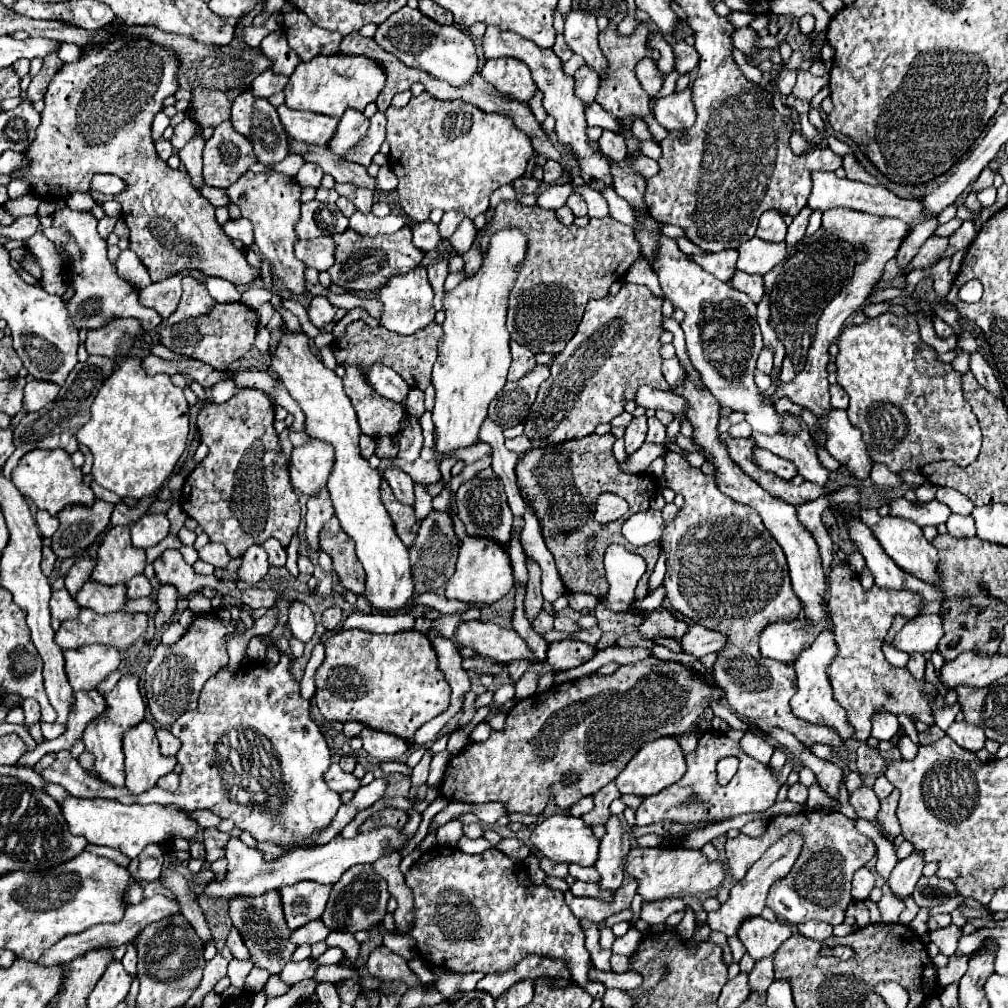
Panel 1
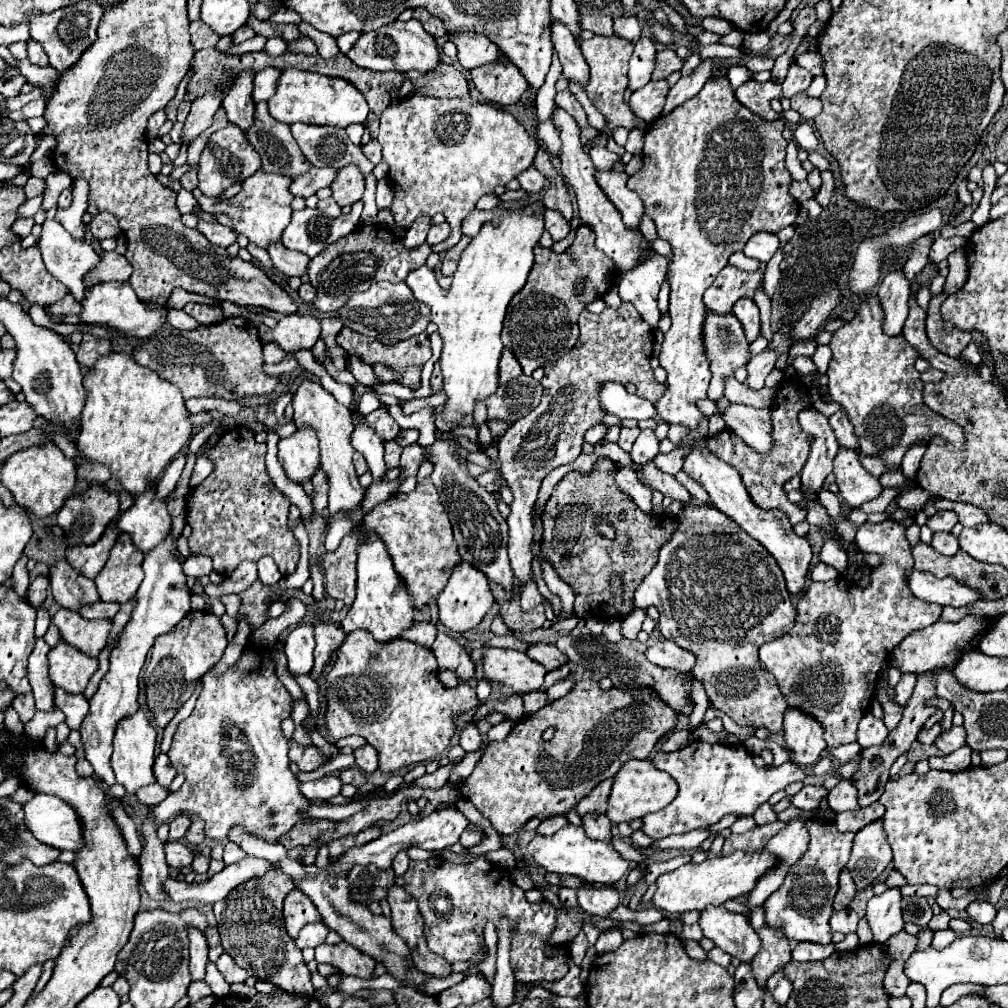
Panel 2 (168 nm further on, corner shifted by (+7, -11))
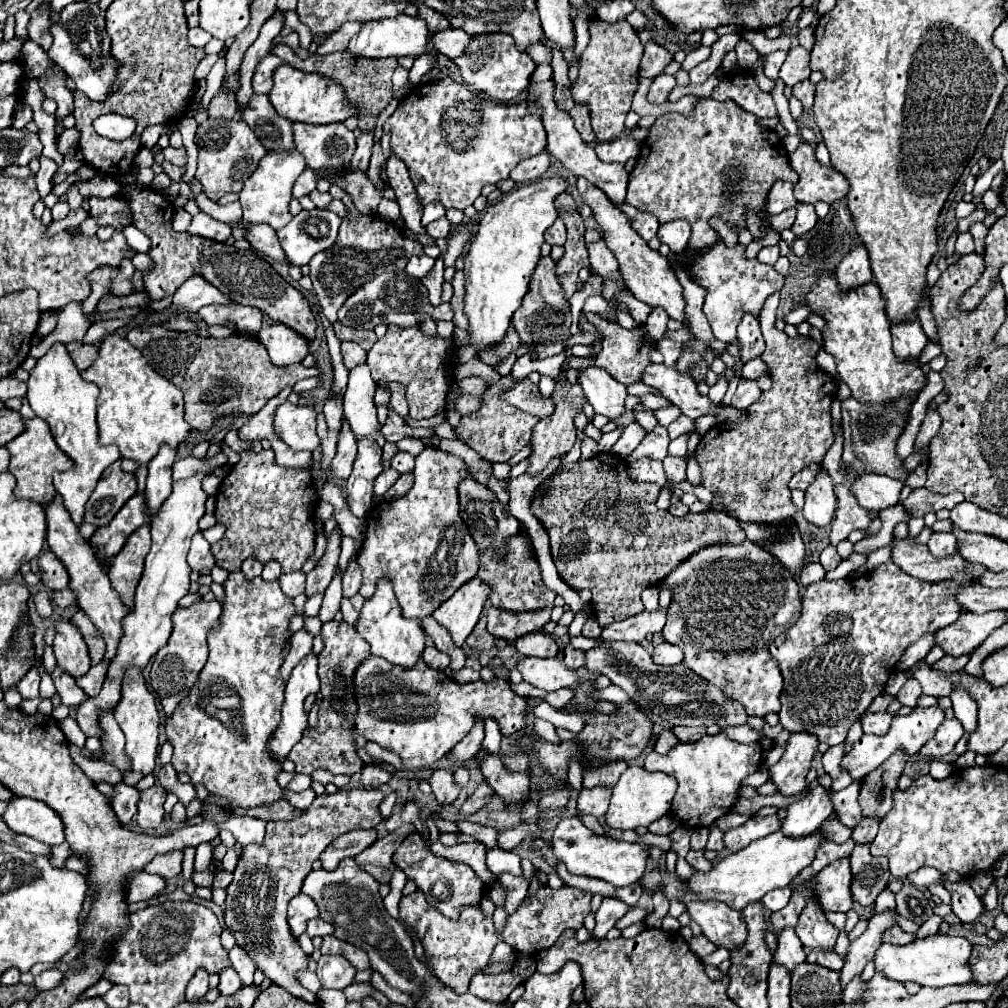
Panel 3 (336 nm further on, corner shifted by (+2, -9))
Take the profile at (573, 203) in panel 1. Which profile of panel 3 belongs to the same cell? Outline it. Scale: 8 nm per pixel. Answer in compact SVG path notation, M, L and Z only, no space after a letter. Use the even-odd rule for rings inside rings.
M557 218L551 228L547 228L547 232L545 232L545 242L549 242L551 246L553 246L553 244L563 246L563 244L565 244L565 224L561 222L561 218Z

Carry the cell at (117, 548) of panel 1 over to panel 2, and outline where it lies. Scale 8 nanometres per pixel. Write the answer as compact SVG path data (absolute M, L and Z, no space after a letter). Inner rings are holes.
M122 534L116 540L114 548L110 550L108 562L94 578L102 602L124 604L136 594L136 588L140 586L140 580L144 576L140 568L142 558L144 554L134 546L128 534Z

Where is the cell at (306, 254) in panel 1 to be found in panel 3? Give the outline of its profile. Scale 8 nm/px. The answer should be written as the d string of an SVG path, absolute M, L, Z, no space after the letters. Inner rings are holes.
M241 222L243 228L247 228L247 240L251 242L251 246L257 250L257 252L263 252L265 256L271 256L275 262L283 264L287 262L285 258L285 252L281 250L281 244L277 242L277 232L271 228L271 226L265 226L265 224L259 224L259 226L247 226L245 222Z

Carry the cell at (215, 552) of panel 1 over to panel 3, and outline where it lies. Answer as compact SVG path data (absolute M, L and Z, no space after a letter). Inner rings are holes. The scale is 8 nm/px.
M197 532L191 540L191 550L187 556L187 562L191 566L191 570L211 570L215 566L215 558L211 554L211 546L209 542L201 536L201 532Z

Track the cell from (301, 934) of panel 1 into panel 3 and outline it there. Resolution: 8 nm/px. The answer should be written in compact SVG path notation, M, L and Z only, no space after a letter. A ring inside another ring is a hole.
M313 918L307 922L307 936L315 938L315 936L329 936L333 934L333 926L329 926L325 920L321 918Z

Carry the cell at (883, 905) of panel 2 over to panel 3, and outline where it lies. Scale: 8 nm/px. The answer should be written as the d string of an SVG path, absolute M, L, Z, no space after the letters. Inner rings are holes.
M885 910L881 914L873 914L869 918L869 926L867 930L849 946L849 954L847 954L847 962L841 968L841 984L843 988L847 986L847 982L861 974L865 964L875 956L875 950L881 946L881 938L883 932L891 926L897 924L897 910Z

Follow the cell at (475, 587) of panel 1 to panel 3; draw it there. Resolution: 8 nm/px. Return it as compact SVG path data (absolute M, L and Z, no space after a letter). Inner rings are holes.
M473 578L473 582L465 582L449 602L443 602L435 612L433 618L443 624L457 646L465 642L471 634L475 624L479 622L481 610L489 598L489 586L481 582L481 578Z

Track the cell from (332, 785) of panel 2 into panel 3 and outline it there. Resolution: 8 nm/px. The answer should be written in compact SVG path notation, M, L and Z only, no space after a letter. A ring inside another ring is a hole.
M295 774L295 778L287 784L287 788L289 790L293 790L293 792L303 792L303 790L307 790L307 788L311 788L311 776L305 776L305 774Z

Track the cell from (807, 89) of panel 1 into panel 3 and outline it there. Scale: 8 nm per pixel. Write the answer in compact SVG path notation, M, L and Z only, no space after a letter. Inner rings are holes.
M801 46L797 48L791 48L789 54L787 54L787 60L783 62L781 66L781 80L787 84L787 86L795 86L803 80L807 80L811 74L811 68L809 68L809 52Z

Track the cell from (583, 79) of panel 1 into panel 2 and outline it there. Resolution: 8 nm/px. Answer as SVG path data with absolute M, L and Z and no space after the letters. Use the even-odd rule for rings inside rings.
M554 20L550 26L550 38L552 38L554 50L558 54L558 60L564 68L564 76L582 86L584 80L588 80L588 64L580 52L580 42L558 20Z

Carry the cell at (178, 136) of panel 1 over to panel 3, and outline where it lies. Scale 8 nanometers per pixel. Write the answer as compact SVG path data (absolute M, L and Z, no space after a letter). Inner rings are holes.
M169 146L169 148L163 150L163 156L165 156L165 160L169 160L169 162L175 164L175 166L183 166L183 164L187 164L185 148L173 148L173 146Z

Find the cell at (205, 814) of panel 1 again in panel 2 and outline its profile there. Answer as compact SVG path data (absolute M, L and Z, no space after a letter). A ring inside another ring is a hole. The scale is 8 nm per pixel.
M184 814L176 816L176 818L172 820L172 824L170 824L170 840L180 840L180 838L184 838L188 826L190 826L188 816L184 816Z

